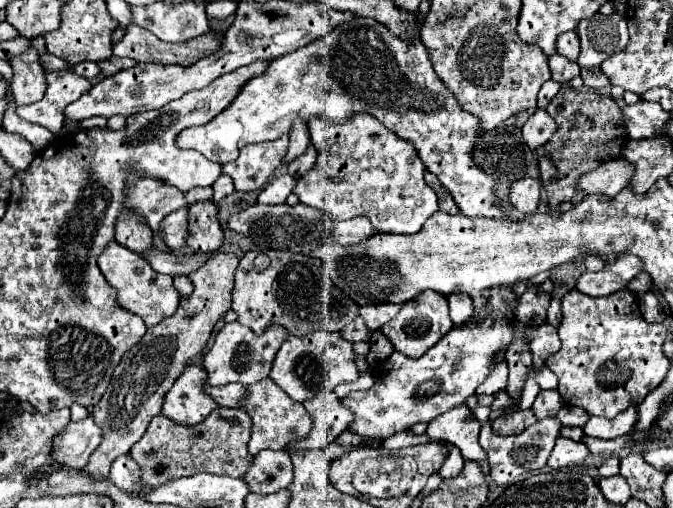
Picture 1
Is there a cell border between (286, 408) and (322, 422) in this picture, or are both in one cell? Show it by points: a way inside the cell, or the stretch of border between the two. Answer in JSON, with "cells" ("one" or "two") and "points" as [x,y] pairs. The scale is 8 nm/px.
{"cells":"two","points":[[286,449],[292,441],[306,438],[309,430],[311,430],[312,420],[307,410],[305,410],[303,403]]}

